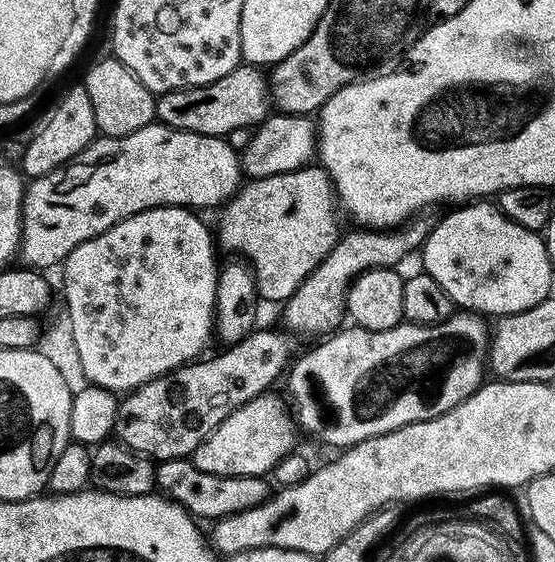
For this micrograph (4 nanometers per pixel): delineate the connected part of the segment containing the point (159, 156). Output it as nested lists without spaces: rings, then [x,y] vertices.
[[[154,121],[149,123],[143,129],[139,129],[130,135],[124,135],[118,139],[108,137],[98,137],[89,144],[88,149],[81,151],[73,158],[72,163],[66,163],[65,166],[55,169],[51,173],[47,173],[38,179],[29,179],[25,188],[25,200],[23,201],[23,209],[21,210],[21,246],[19,248],[19,259],[26,267],[34,269],[46,269],[45,267],[53,267],[64,264],[65,259],[71,253],[71,249],[75,249],[79,245],[83,245],[83,241],[91,241],[91,237],[95,237],[99,233],[103,233],[107,229],[111,229],[111,225],[115,225],[119,221],[123,221],[127,217],[131,217],[135,213],[143,213],[152,207],[188,207],[190,209],[201,209],[197,207],[214,207],[220,208],[229,202],[229,199],[237,191],[243,182],[243,168],[238,152],[231,149],[228,138],[218,137],[215,135],[200,135],[199,133],[191,133],[190,131],[180,131],[174,127],[169,127],[166,123]]]

